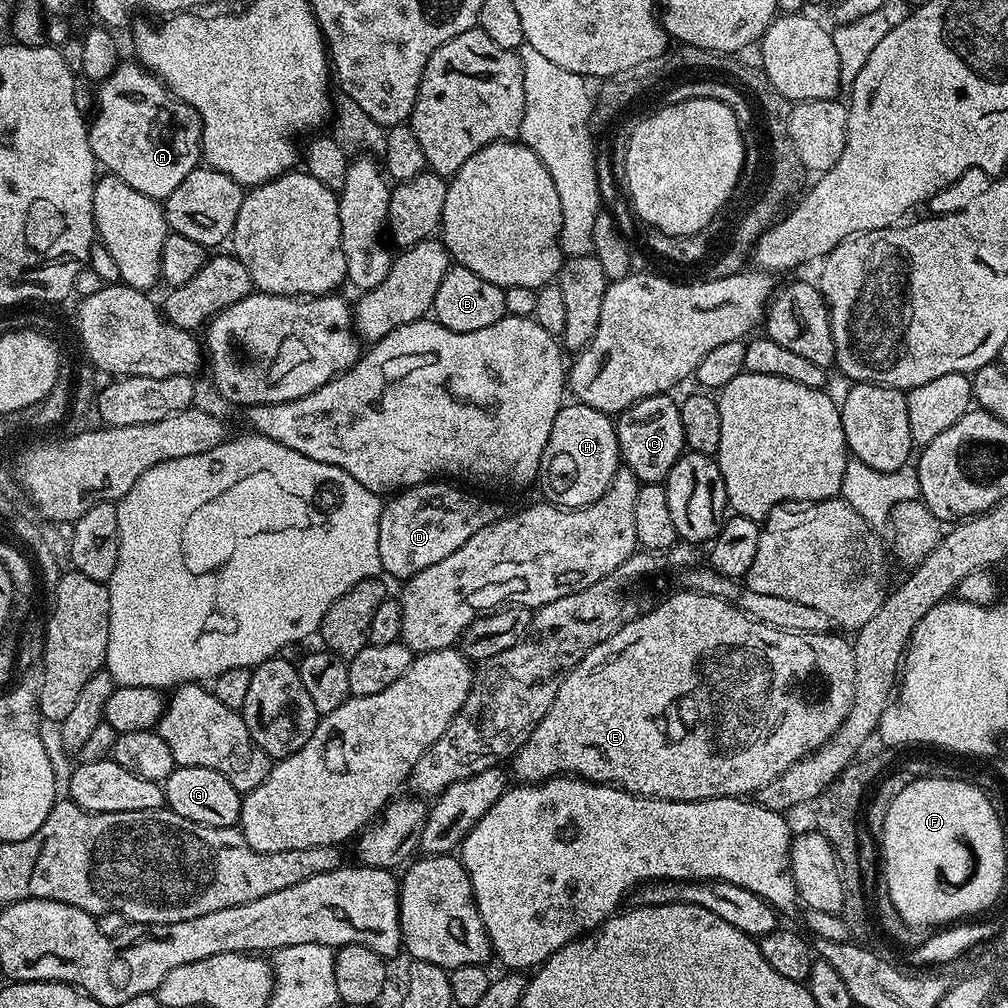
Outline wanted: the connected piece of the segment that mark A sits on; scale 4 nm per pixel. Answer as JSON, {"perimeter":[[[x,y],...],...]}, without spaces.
{"perimeter":[[[121,62],[105,80],[99,81],[96,92],[96,117],[88,124],[90,150],[96,156],[97,165],[111,175],[122,178],[126,186],[134,186],[138,194],[146,194],[151,200],[161,202],[174,194],[182,178],[190,174],[202,160],[204,127],[198,110],[164,87],[164,83],[139,62]]]}

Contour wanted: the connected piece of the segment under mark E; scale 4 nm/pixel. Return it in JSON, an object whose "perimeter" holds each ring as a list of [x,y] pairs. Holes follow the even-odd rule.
{"perimeter":[[[683,590],[668,596],[657,608],[623,624],[614,635],[594,646],[569,670],[554,694],[550,710],[538,722],[536,729],[528,735],[528,741],[511,757],[510,772],[517,781],[538,784],[552,776],[571,774],[581,780],[595,780],[597,784],[614,784],[639,796],[659,800],[709,800],[719,796],[751,797],[762,786],[774,782],[778,774],[790,770],[796,762],[811,752],[817,752],[842,726],[854,698],[854,654],[851,643],[832,632],[822,634],[790,634],[786,630],[774,630],[753,616],[748,616],[733,601],[717,596],[707,596],[695,590]],[[804,688],[816,688],[816,696],[808,696]]]}

